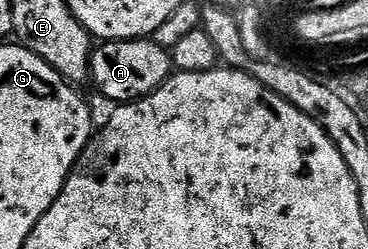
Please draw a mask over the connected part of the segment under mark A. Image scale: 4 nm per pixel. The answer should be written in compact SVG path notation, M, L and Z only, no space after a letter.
M152 39L102 41L90 54L89 80L113 103L136 101L155 93L172 76L170 54Z

